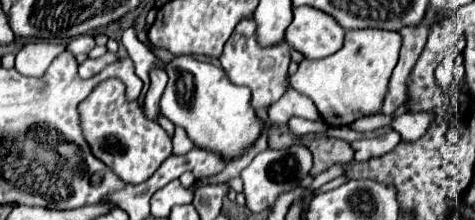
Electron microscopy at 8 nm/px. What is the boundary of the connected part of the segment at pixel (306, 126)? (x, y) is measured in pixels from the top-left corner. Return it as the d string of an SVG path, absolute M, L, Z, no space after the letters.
M291 117L287 125L289 125L289 129L295 135L303 135L303 133L323 133L323 131L327 131L327 125L323 121L309 121L309 119L303 119L303 117Z

